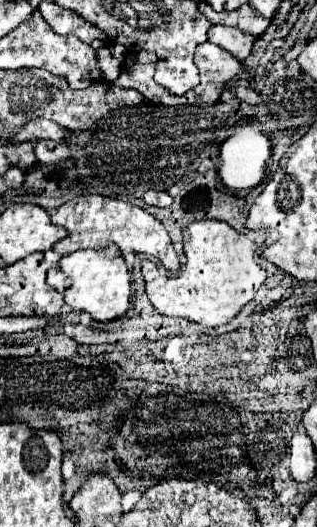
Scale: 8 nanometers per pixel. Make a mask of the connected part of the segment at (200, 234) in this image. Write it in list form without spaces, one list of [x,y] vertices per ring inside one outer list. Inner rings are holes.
[[[196,221],[184,229],[184,255],[186,265],[178,271],[170,283],[164,287],[164,295],[152,293],[152,279],[154,279],[154,265],[144,263],[142,275],[146,281],[146,289],[150,293],[150,301],[160,315],[168,317],[184,317],[188,321],[200,323],[208,329],[220,327],[234,319],[246,303],[250,303],[266,281],[266,271],[256,263],[256,243],[252,235],[242,235],[234,231],[228,223],[222,221]]]

